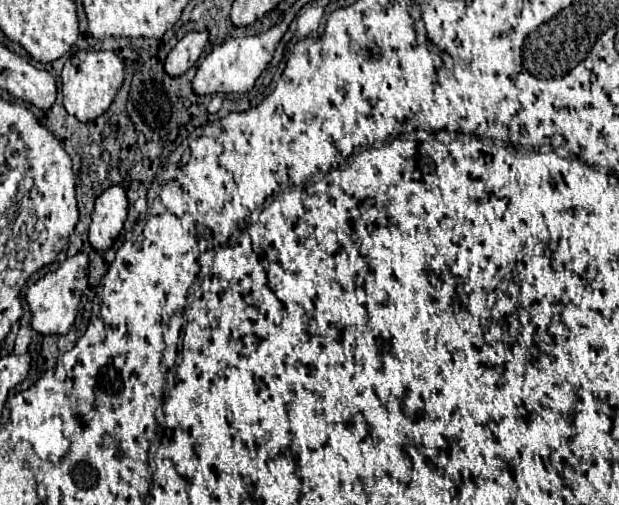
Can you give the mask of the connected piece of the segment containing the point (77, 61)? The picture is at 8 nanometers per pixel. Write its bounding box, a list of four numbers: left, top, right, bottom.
[62,51,124,123]

